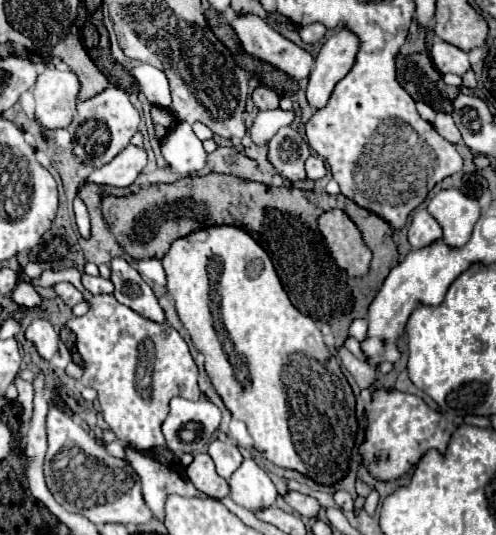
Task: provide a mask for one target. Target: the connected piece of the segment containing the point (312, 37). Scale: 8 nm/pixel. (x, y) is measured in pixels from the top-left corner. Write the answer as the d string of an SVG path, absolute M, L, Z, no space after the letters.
M309 24L309 26L303 26L299 28L299 36L305 44L315 44L319 42L323 36L325 36L327 28L323 24Z

